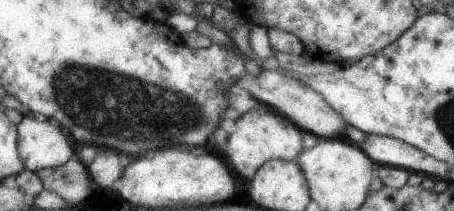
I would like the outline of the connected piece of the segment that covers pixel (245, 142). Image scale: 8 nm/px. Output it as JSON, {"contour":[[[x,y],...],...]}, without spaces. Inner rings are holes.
{"contour":[[[266,105],[250,109],[234,121],[234,131],[228,135],[228,145],[225,149],[226,159],[240,177],[251,181],[254,173],[266,161],[274,159],[293,161],[301,153],[303,133],[295,124],[268,109]]]}

